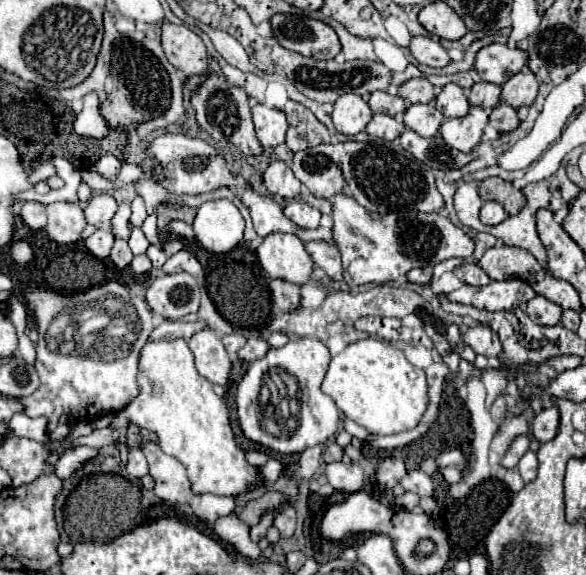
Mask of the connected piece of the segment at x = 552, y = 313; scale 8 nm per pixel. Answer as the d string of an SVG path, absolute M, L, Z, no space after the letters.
M533 297L527 301L527 315L537 325L557 325L561 321L563 309L545 297Z

